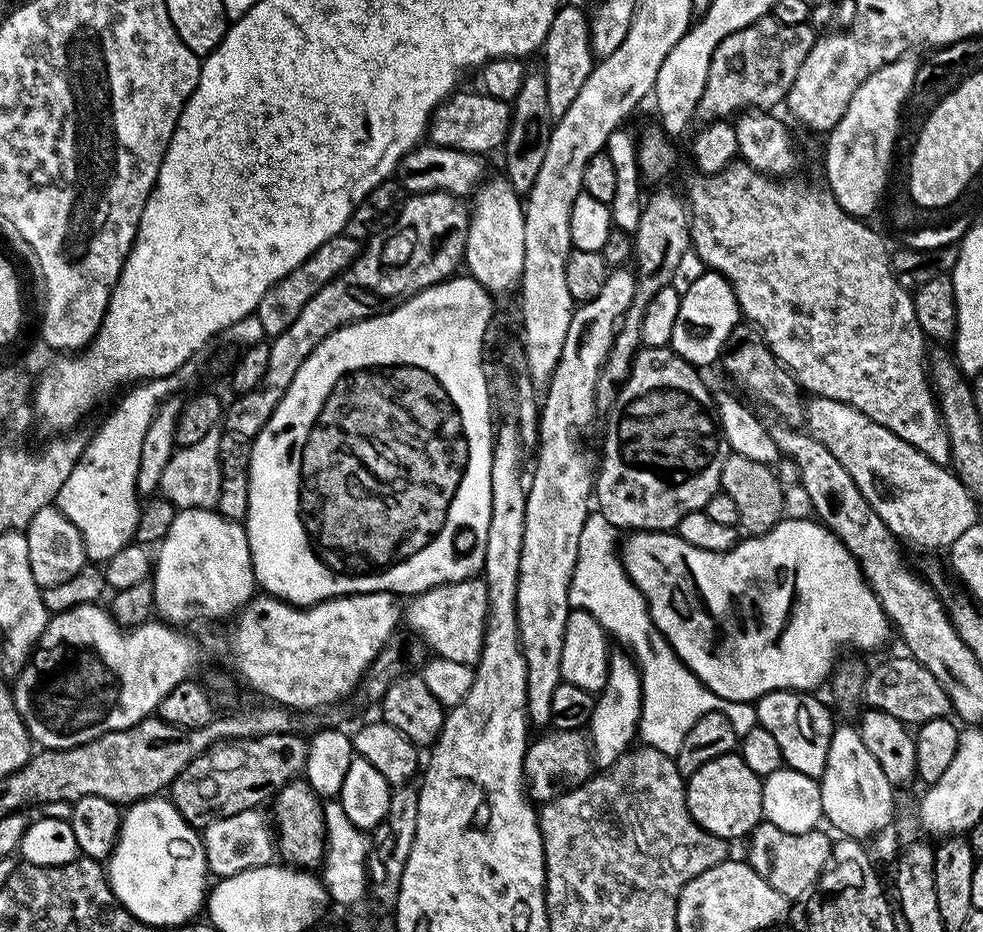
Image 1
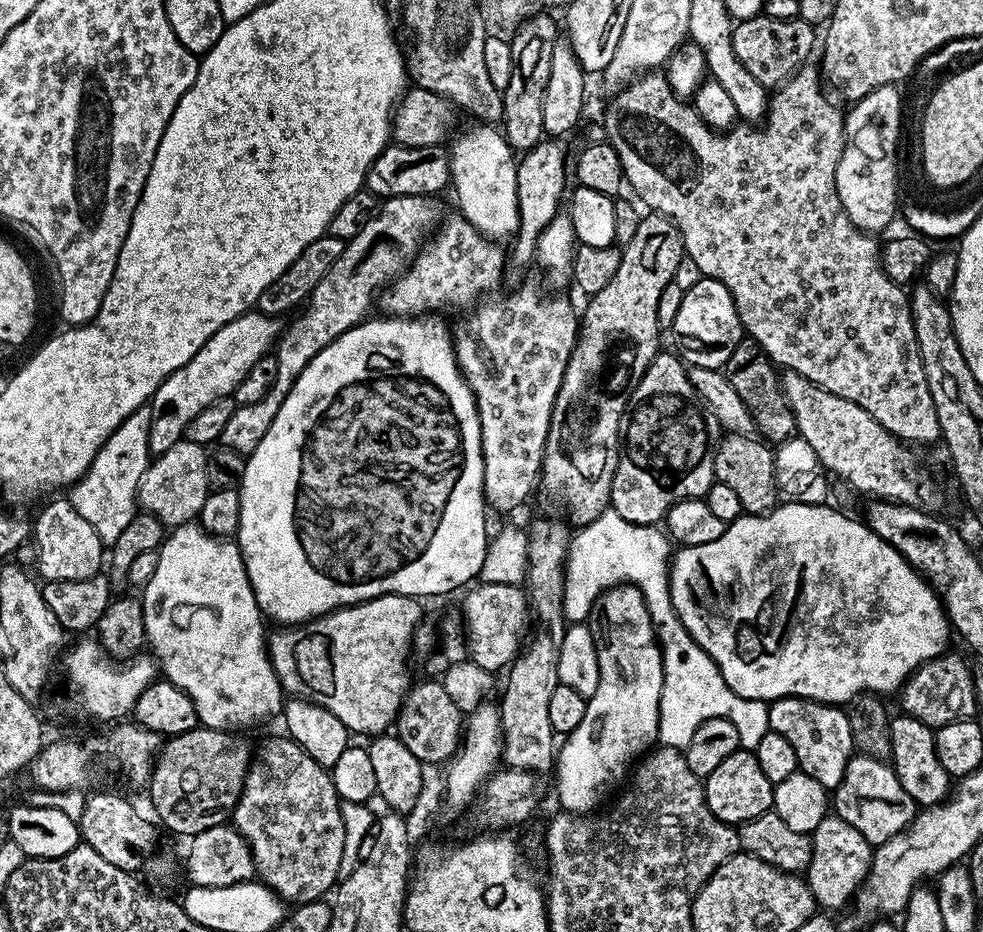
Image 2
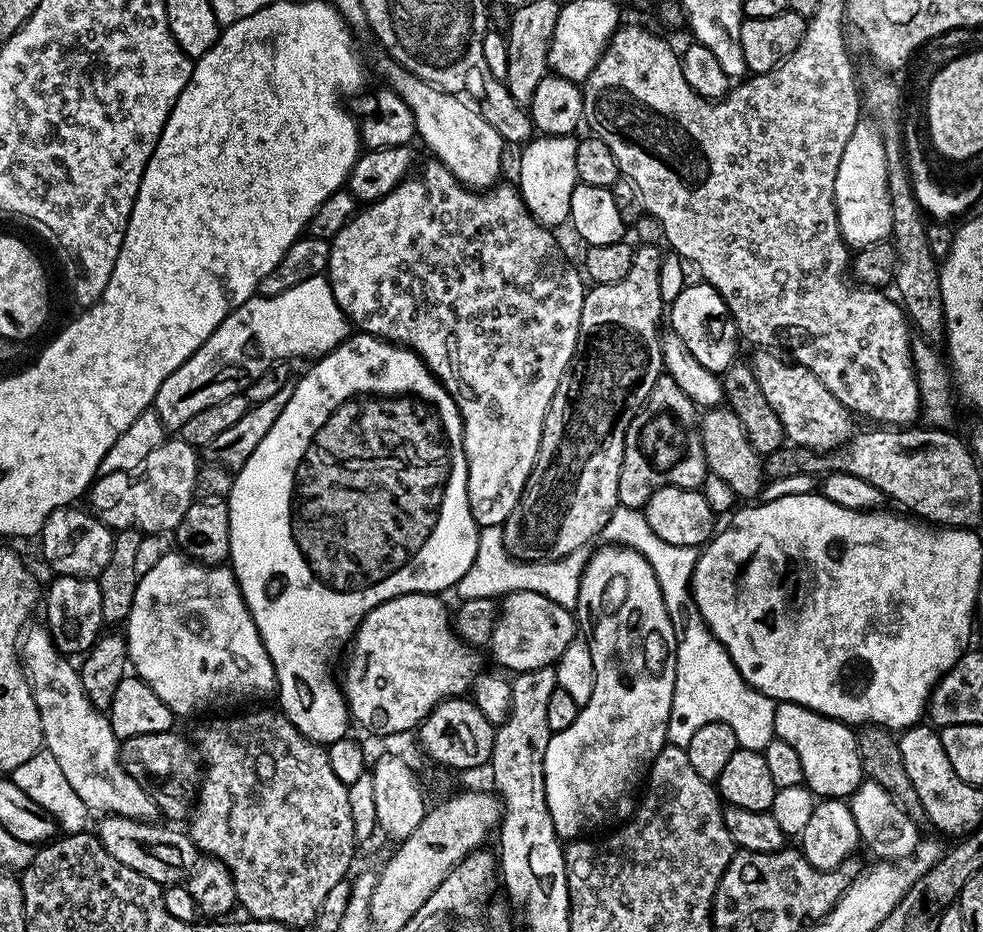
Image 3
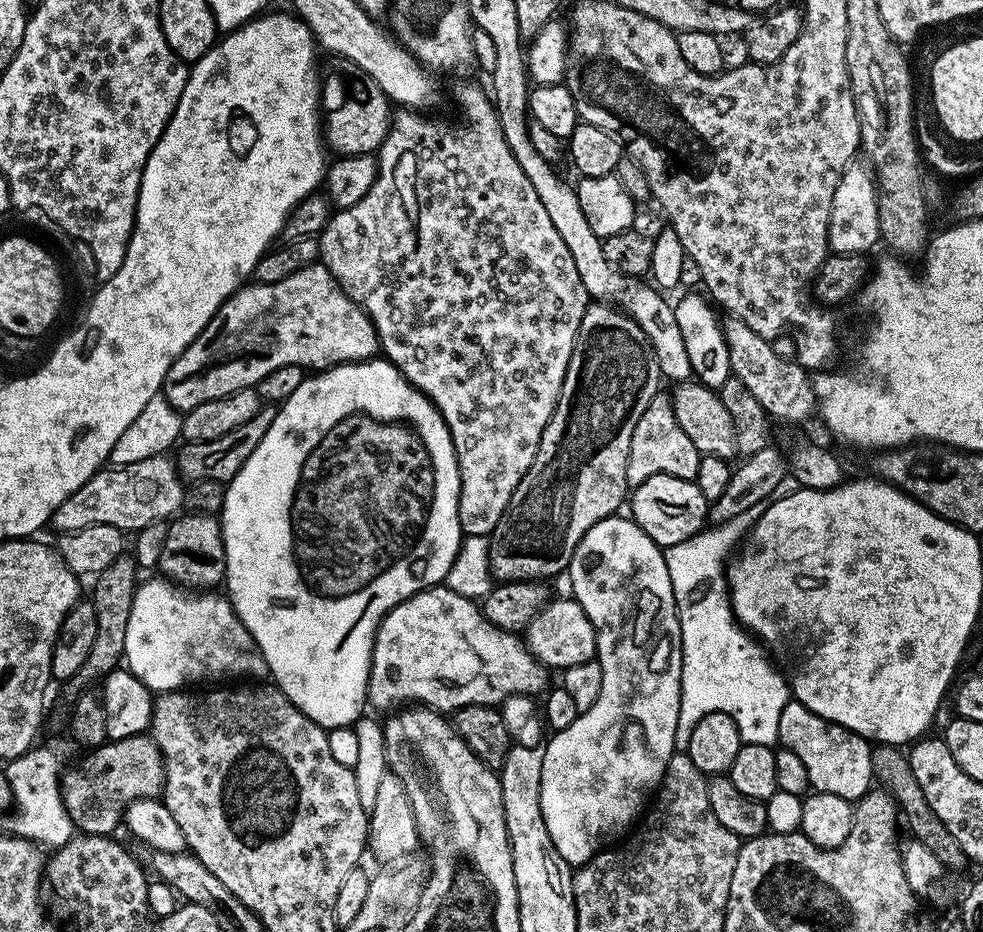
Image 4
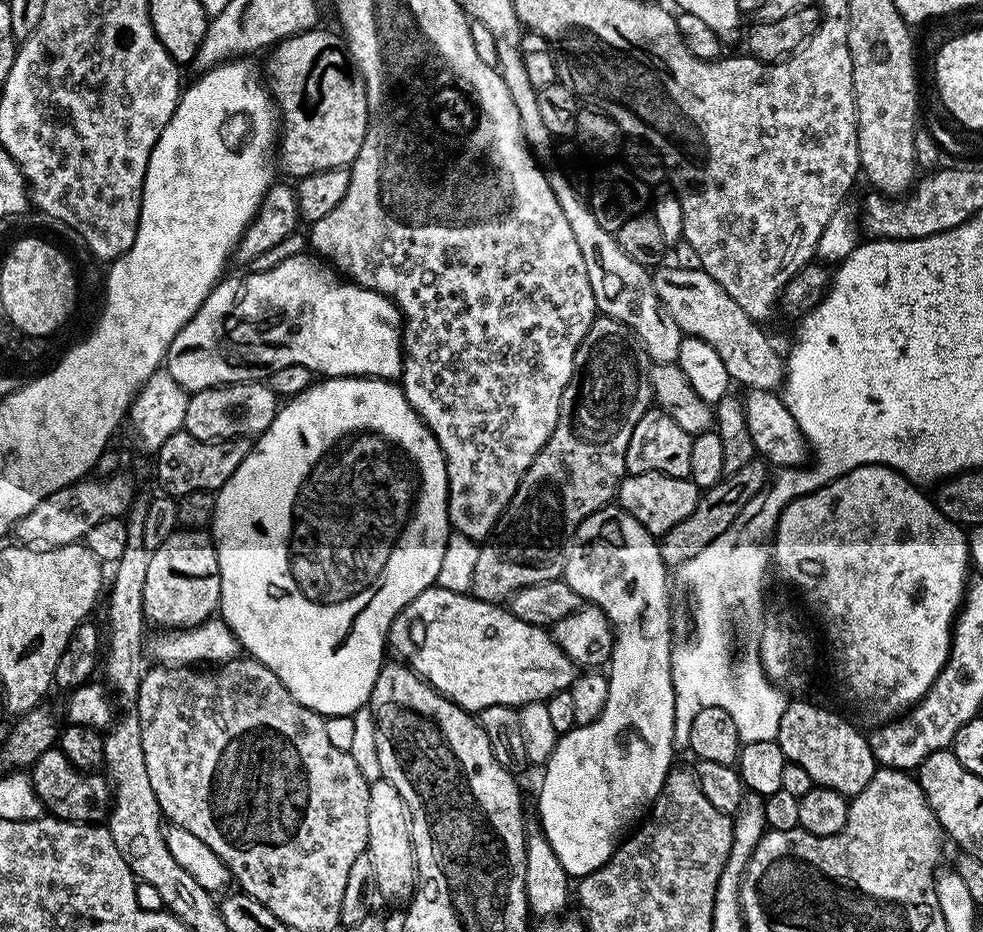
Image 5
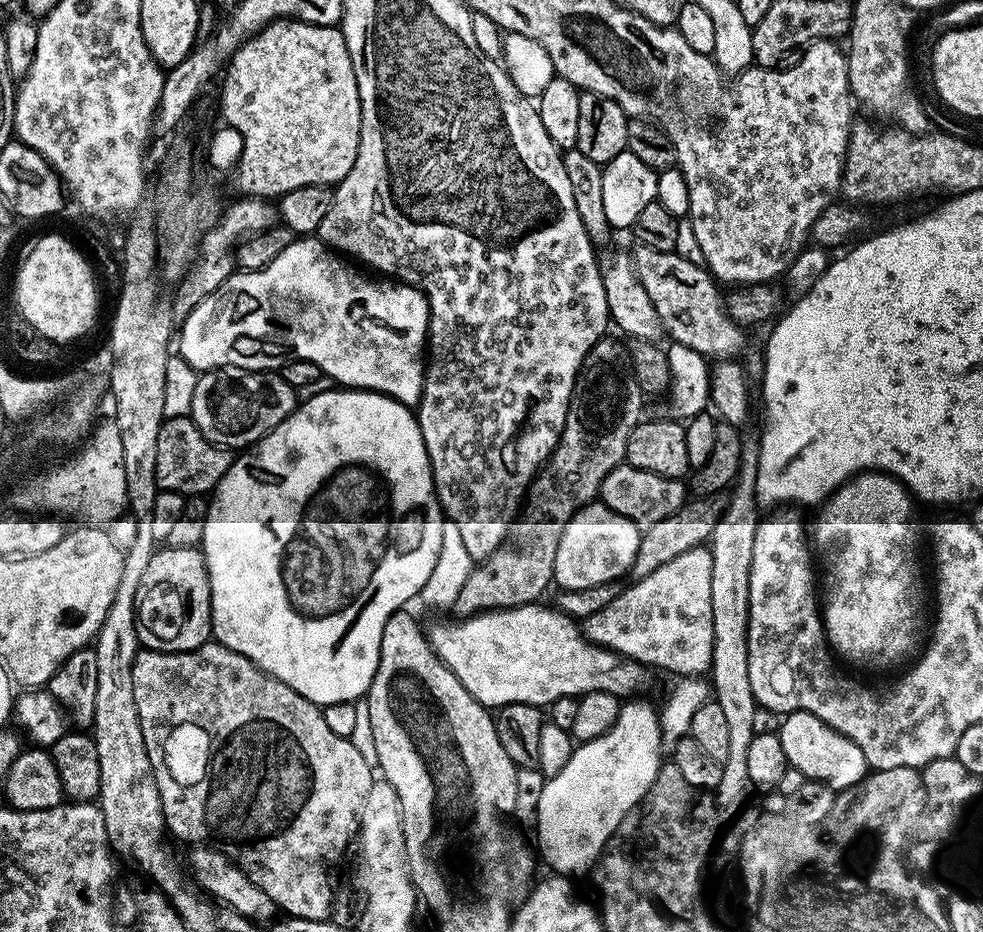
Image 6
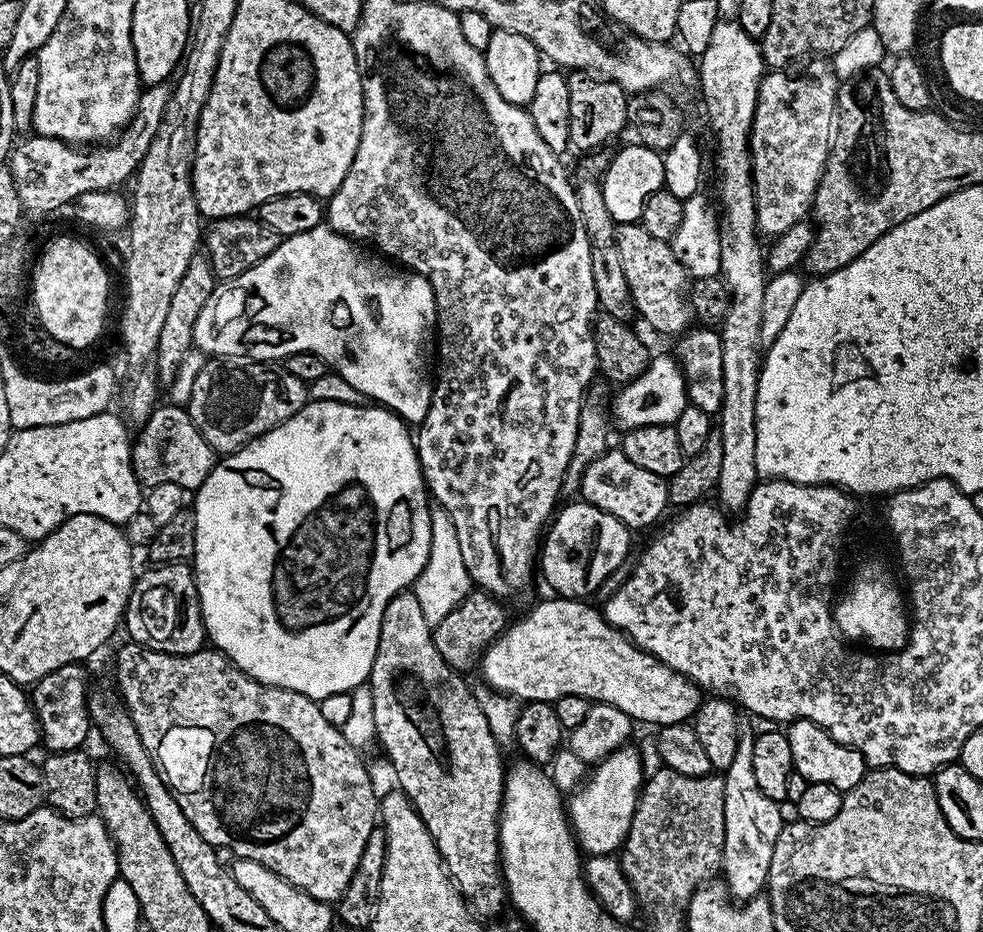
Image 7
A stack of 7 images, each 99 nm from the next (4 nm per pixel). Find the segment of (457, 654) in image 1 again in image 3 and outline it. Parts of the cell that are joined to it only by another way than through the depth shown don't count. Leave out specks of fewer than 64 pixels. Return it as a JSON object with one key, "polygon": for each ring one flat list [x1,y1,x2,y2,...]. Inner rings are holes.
{"polygon":[[511,592,509,596,503,597,498,608,494,634,490,641,492,656,504,668,509,668,509,673,529,672,539,668,550,668,559,660,560,655,577,639,578,621,569,609,558,606,558,602,550,602,542,594,533,592]]}

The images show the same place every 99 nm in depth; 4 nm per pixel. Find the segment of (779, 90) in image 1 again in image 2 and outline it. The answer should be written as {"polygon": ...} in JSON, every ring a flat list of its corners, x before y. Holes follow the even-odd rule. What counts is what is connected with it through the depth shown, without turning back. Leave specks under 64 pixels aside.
{"polygon":[[766,15,752,16,739,21,732,29,732,49,742,64,765,90,775,89,784,83,801,64,809,59,812,47,817,47,818,32,811,24]]}

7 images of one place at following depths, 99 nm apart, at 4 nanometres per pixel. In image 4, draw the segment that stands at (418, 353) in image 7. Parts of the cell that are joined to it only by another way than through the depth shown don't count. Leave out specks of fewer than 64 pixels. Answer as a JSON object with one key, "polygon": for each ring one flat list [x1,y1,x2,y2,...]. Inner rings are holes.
{"polygon":[[317,262,306,266,302,270,298,270,294,274,290,274,290,278,282,278,282,282,274,282,273,284,248,282,240,287,240,289,219,308,214,314,214,318,210,318,210,322,202,330,202,334,198,334,198,338,194,338,194,342,190,342,190,346,186,346,186,350,182,350,182,354,178,354,178,358,170,366,170,370,164,379,162,395,164,399,170,402,170,406,174,406,177,412,183,414,194,410,194,406,202,406,202,402,210,402,211,400,217,400,223,396,229,396,243,388,255,388,259,380,266,378,266,374,270,374,270,370,278,370,278,366,297,364,299,368,305,370,323,370,325,368,331,368,334,364,350,364,358,360,371,360,377,355,379,347,380,339,376,337,376,331,372,325,371,318,368,317,368,313,365,312,363,308,357,306,357,304,340,289,338,282,330,274,330,270,326,270,323,264]]}

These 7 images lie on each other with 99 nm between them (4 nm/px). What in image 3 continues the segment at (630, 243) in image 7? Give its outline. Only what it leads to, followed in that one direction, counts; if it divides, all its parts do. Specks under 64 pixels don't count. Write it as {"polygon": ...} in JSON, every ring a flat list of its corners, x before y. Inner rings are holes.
{"polygon":[[756,350,750,357,754,370,754,378,758,378,758,387,766,402,778,414,778,422,782,422,784,434,789,445,797,448,810,448,817,454,831,453,848,443,849,436,853,435,853,413,822,386,822,382,806,366,789,362,783,355,772,350],[781,356,781,357,780,357],[784,360,785,361,784,361],[788,363,788,364,787,364],[832,448,832,449,831,449]]}

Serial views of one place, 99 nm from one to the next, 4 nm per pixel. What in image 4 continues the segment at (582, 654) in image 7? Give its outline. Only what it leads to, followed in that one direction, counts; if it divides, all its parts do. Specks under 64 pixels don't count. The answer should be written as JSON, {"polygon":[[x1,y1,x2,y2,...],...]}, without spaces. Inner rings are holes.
{"polygon":[[437,586,417,592,384,615,372,647,366,700,371,707,373,704,378,711,384,713,399,709,405,702,411,702,441,714,452,714,456,709,471,704,496,706,508,696,543,693,550,684,548,676,549,669,533,658,525,641,517,633,504,632,491,624,484,617,477,601,467,600,462,594,454,594,454,590,447,586]]}

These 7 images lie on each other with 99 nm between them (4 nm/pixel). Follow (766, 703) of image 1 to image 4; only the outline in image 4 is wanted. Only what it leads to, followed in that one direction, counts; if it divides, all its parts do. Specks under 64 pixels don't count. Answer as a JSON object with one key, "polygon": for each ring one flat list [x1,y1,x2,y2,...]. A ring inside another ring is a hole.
{"polygon":[[792,698,782,710,782,718,778,718,778,734,779,743,785,749,798,754,799,759,806,766,809,782,815,791,838,794,838,798,858,802,862,797,867,796,873,787,873,745,858,733,814,714]]}

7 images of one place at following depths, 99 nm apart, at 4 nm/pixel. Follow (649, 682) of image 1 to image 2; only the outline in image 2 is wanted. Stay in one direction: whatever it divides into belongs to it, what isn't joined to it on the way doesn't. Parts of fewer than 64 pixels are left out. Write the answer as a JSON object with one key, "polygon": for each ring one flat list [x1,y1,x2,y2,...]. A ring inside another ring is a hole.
{"polygon":[[609,506,605,512,598,514,589,524,583,525,580,532,568,541,568,559,564,562,564,619,574,624,583,624,592,615,593,604,607,588,614,588,625,582,635,584,644,595,644,604,652,619,652,626,656,629,656,638,662,654,662,698,660,699,660,721,658,722,658,740,665,748,683,748,694,738,694,730,702,726,710,718,726,718,734,722,734,730,738,730,741,749,754,750,762,736,770,731,768,727,768,704,763,700,747,700,730,690,718,670,718,666,706,650,690,638,686,626,678,618,672,606,672,599,668,594,668,570,670,567,670,540,659,527,647,524,626,522,618,513]]}

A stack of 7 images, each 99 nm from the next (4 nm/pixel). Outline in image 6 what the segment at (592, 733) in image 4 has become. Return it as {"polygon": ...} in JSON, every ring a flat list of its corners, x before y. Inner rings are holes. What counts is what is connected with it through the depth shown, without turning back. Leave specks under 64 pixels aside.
{"polygon":[[585,506,576,512,566,530,562,530,562,540,558,542,558,552,554,554,553,581,561,589,578,590,599,584,611,585,619,576,629,575,636,561,642,532,633,520,617,516,603,506],[641,698,625,703,618,718,606,734,593,740,577,743,570,758,558,774,543,781,544,789,536,800,536,820,540,823,540,836,548,843,548,856,557,873,584,872,604,851,608,843,620,832,620,827,647,801,654,778,662,763,660,748,660,721,657,709]]}

